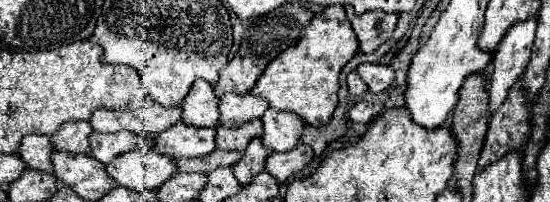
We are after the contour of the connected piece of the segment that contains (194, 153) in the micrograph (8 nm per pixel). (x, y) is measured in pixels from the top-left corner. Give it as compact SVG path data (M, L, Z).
M177 123L157 135L153 149L161 155L173 159L189 159L203 157L215 151L215 127L187 127L185 123Z

